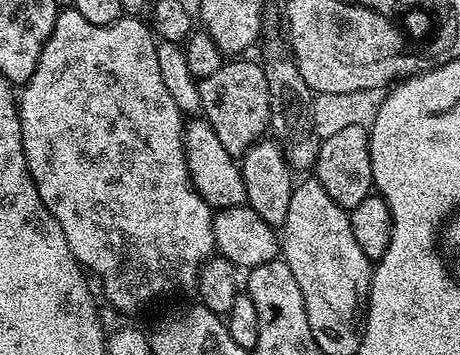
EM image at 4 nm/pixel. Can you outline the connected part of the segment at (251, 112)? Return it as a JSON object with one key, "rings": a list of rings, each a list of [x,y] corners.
{"rings":[[[233,58],[222,63],[215,74],[199,82],[199,98],[203,119],[215,132],[227,153],[234,158],[245,155],[251,145],[266,135],[270,127],[267,78],[262,65],[255,59]]]}

